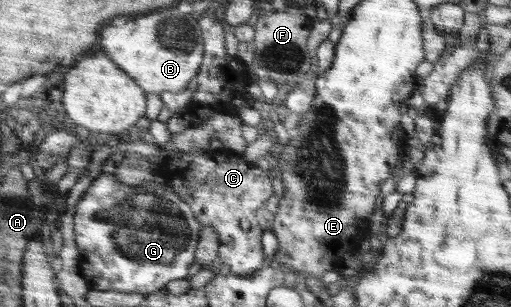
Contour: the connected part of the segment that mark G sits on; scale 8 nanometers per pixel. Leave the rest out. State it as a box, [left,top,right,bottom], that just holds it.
[74,175,200,291]

